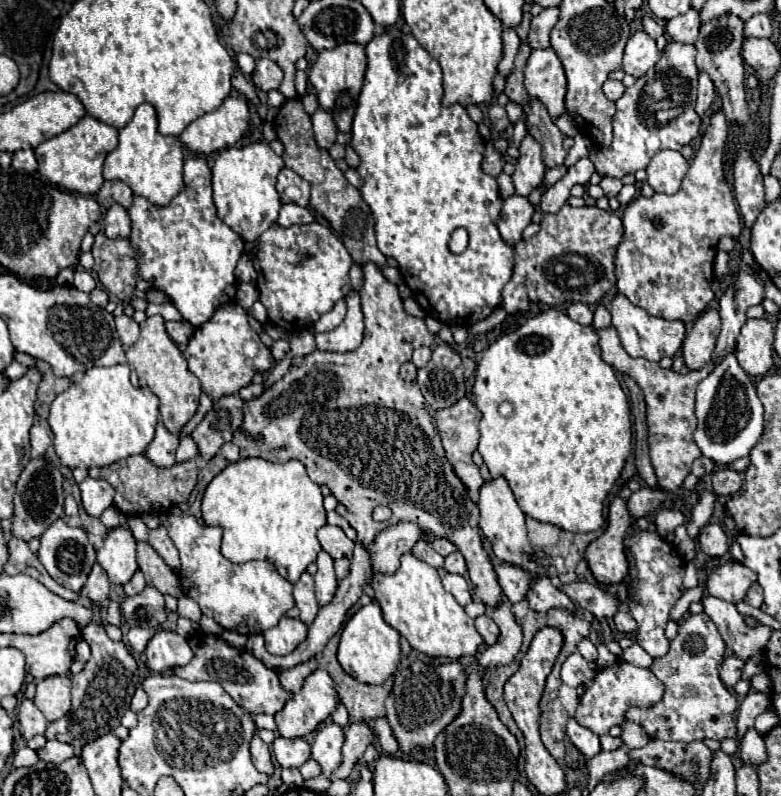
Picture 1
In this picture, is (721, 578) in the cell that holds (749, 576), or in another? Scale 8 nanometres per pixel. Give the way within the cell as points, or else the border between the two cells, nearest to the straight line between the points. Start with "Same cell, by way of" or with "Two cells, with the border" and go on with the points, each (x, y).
Same cell, by way of (735, 576)

